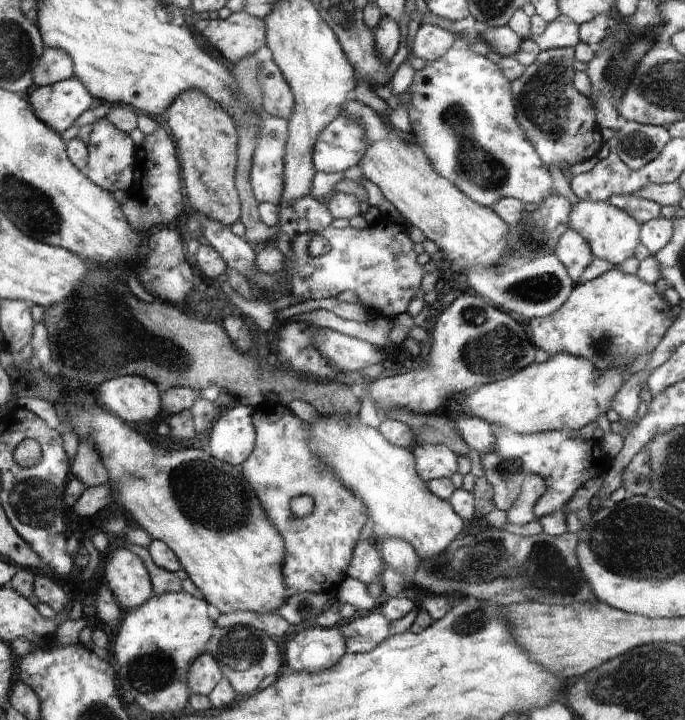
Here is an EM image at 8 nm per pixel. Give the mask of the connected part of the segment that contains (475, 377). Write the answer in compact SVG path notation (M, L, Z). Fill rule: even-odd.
M478 293L474 296L463 294L434 320L428 366L412 369L403 375L371 380L368 390L382 422L385 417L394 418L394 413L399 410L419 415L432 414L456 392L468 388L475 391L494 381L512 377L534 362L534 354L537 354L536 348L528 342L522 326L511 316L492 308Z

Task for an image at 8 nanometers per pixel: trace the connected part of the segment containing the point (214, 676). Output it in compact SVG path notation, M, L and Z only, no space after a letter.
M206 650L193 662L188 677L190 690L194 694L208 696L223 678L223 674L214 657Z

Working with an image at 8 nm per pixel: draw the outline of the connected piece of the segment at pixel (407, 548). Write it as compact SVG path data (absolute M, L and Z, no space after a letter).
M390 537L380 542L380 553L386 567L394 567L397 571L413 571L420 562L414 547L407 540L400 537Z

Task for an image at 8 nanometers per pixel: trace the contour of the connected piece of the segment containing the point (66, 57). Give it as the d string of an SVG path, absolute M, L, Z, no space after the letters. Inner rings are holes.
M45 47L41 62L33 75L34 87L54 85L58 81L65 81L76 76L76 67L73 65L72 56L65 50Z

